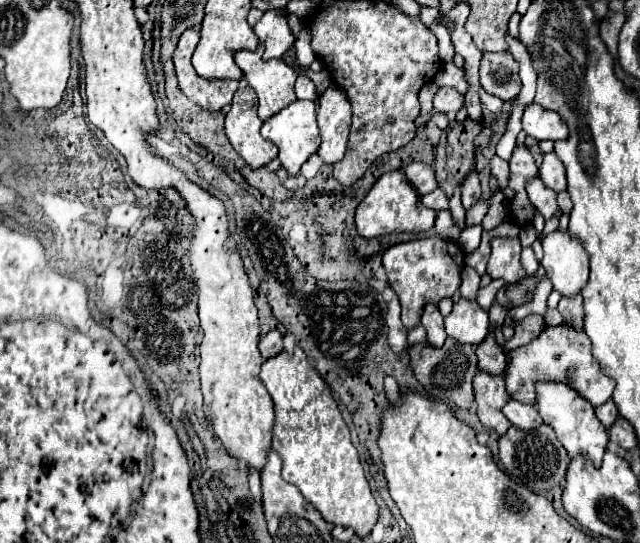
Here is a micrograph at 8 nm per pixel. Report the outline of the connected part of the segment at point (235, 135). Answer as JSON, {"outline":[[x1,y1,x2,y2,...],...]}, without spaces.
{"outline":[[242,84,232,100,232,106,226,114,224,132,234,146,234,150,246,160,248,166,262,168,278,156,278,150,272,142,266,142,260,136,262,120,256,114,258,98,248,84]]}

